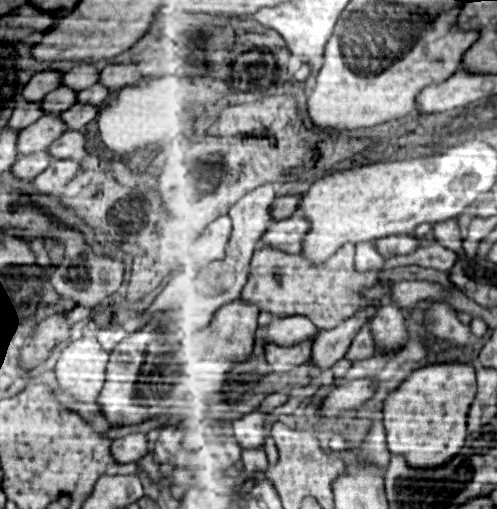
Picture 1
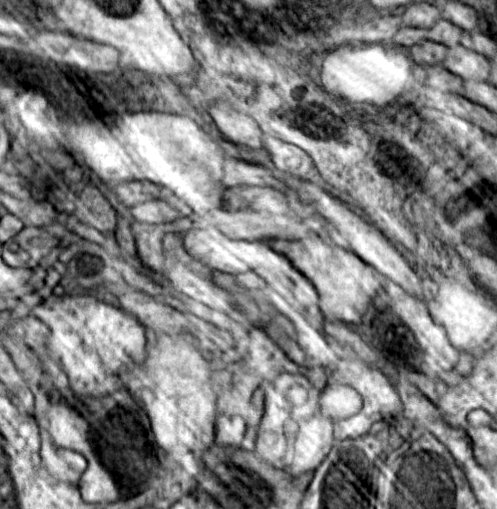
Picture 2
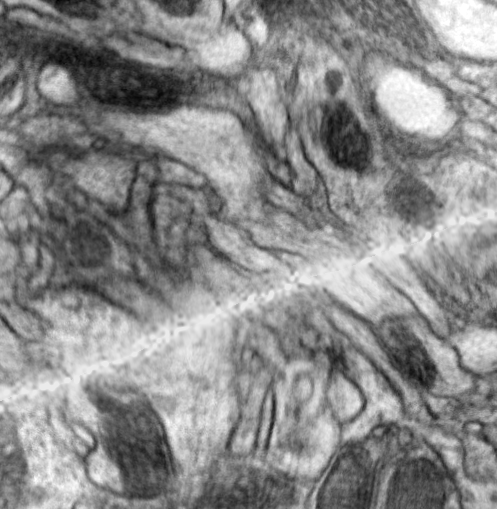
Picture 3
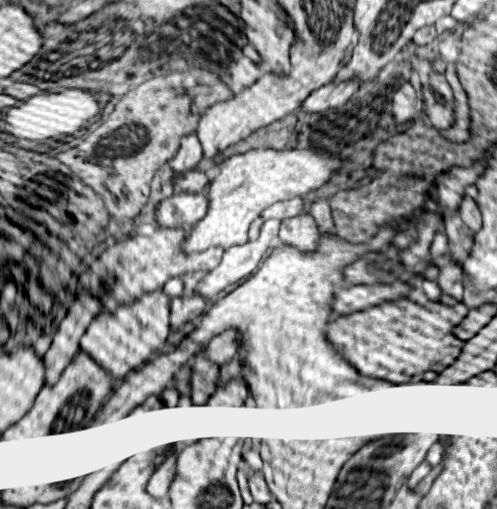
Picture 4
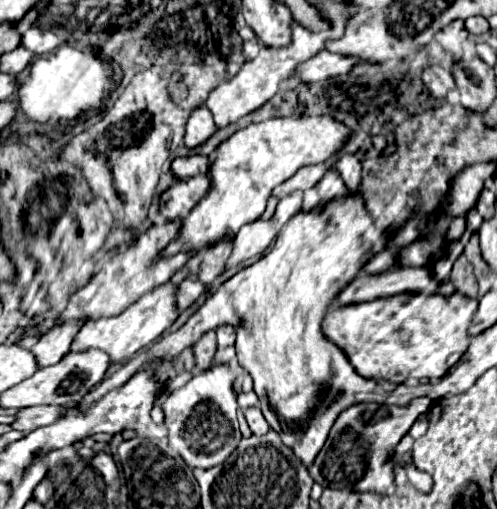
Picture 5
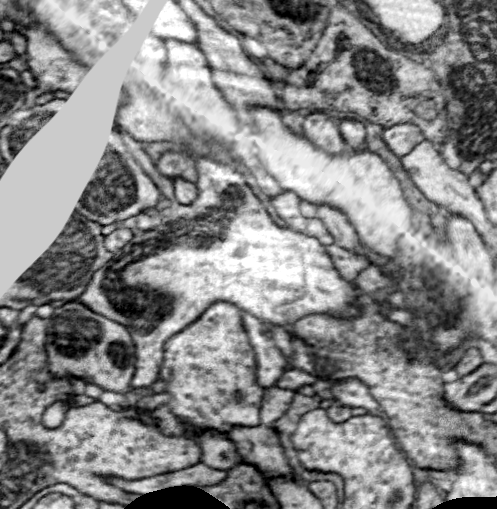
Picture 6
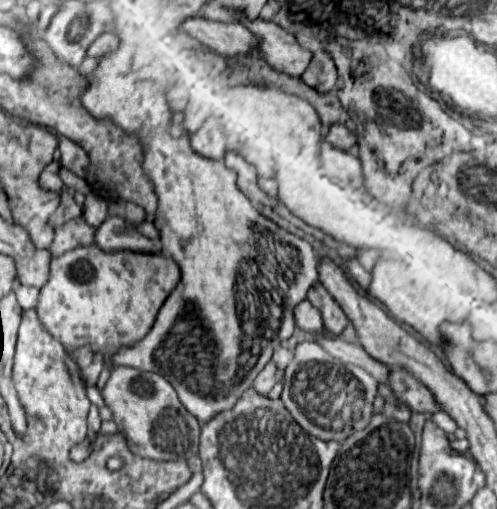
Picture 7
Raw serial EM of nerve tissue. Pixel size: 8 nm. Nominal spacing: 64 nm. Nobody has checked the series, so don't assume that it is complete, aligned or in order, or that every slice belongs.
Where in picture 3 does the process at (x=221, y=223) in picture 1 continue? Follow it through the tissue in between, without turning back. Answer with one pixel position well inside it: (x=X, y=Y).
(x=305, y=178)

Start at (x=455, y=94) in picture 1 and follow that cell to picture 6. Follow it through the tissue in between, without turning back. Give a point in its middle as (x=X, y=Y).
(x=468, y=245)

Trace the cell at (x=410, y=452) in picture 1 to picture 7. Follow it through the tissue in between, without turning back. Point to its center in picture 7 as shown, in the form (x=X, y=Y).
(x=108, y=301)

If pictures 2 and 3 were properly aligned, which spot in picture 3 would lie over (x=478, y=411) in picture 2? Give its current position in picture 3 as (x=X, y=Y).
(x=475, y=425)

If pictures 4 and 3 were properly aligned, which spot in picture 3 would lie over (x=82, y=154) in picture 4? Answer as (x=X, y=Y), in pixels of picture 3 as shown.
(x=386, y=165)

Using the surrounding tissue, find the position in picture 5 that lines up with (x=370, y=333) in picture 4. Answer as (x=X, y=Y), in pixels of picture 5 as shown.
(x=363, y=333)

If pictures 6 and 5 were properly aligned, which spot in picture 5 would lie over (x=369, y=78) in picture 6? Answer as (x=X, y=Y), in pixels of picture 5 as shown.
(x=128, y=141)

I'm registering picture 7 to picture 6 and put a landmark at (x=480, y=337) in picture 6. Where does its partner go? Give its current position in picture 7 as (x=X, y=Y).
(x=127, y=35)

